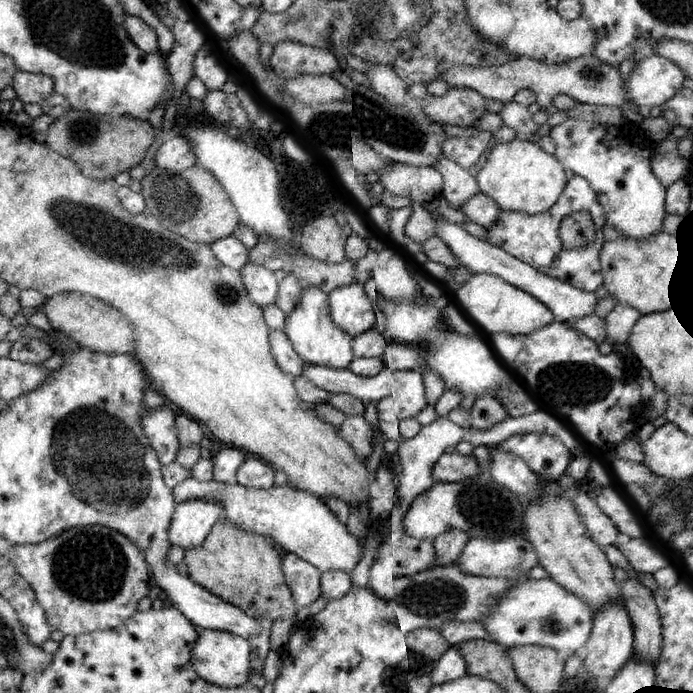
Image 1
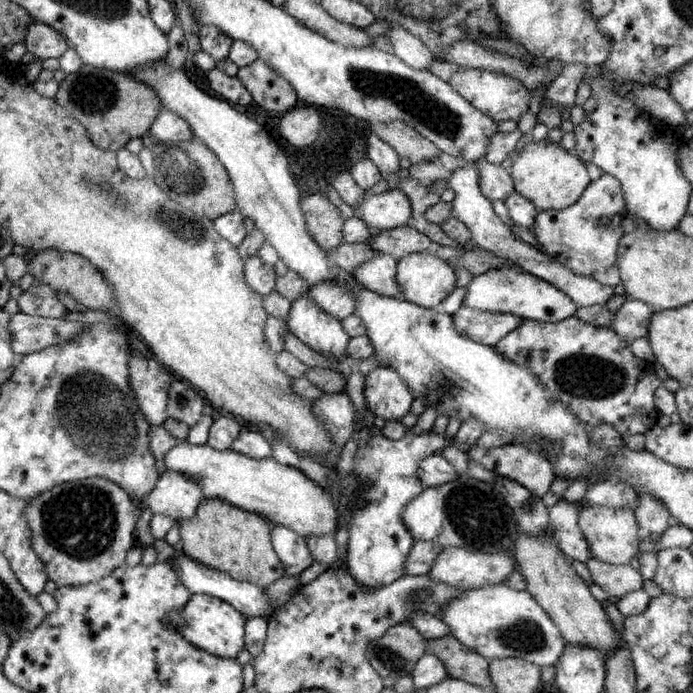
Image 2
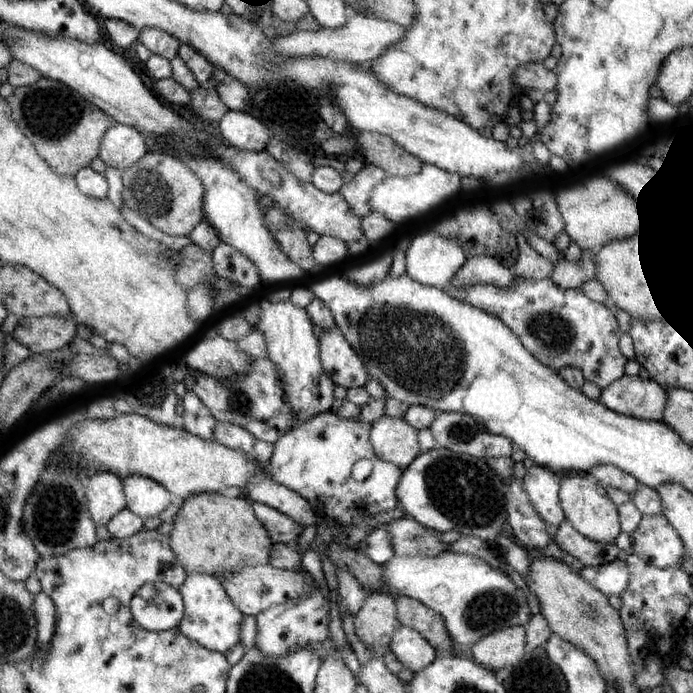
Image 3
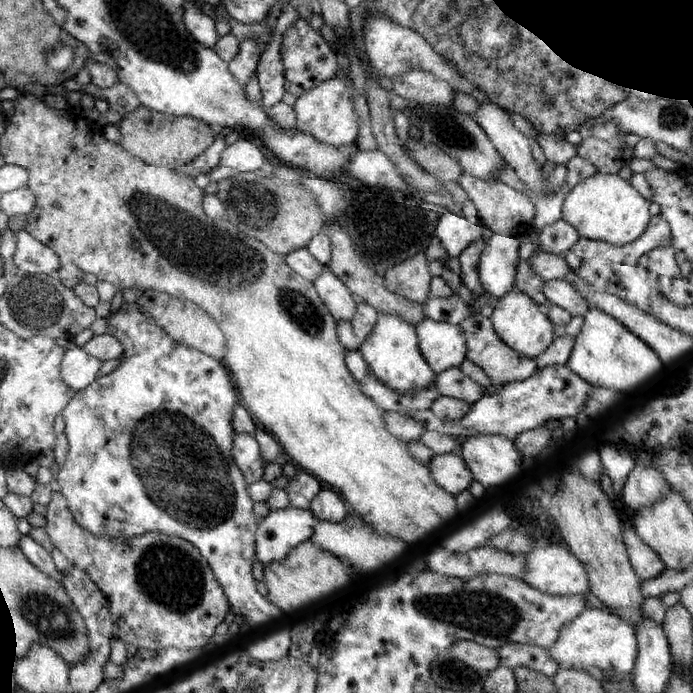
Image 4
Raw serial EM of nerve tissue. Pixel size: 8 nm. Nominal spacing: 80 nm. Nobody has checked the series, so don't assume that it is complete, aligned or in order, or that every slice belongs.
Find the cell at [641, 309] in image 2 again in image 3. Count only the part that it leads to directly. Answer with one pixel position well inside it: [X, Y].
[569, 273]

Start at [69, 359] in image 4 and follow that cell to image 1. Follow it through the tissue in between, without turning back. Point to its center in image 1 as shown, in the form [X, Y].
[13, 379]

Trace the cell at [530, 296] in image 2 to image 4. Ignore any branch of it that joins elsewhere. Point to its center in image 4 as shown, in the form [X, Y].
[607, 352]

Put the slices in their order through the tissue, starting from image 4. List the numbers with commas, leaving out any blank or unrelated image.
4, 1, 2, 3

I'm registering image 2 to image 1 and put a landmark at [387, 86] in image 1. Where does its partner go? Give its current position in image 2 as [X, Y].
[425, 68]

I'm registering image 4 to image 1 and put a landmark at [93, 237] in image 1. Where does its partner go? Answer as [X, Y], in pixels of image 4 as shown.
[176, 239]

